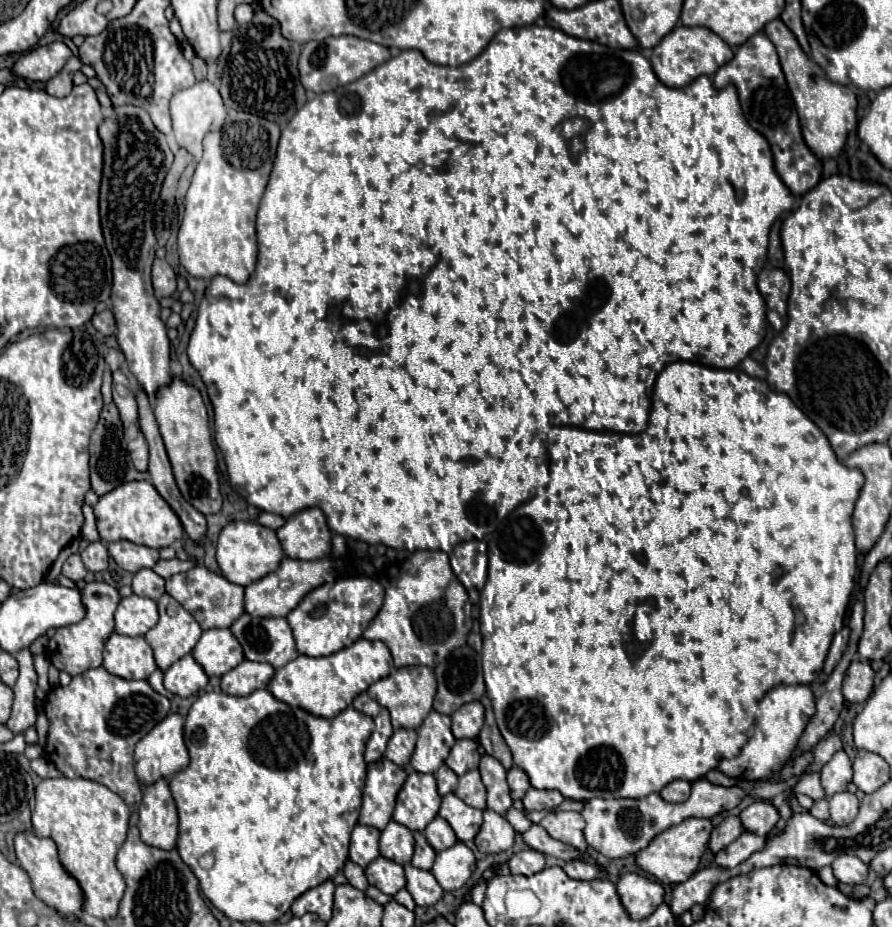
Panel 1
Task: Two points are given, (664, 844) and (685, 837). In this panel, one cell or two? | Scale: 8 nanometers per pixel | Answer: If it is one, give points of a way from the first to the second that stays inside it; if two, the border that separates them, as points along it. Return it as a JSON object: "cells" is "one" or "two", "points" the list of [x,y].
{"cells":"one","points":[[675,850]]}

